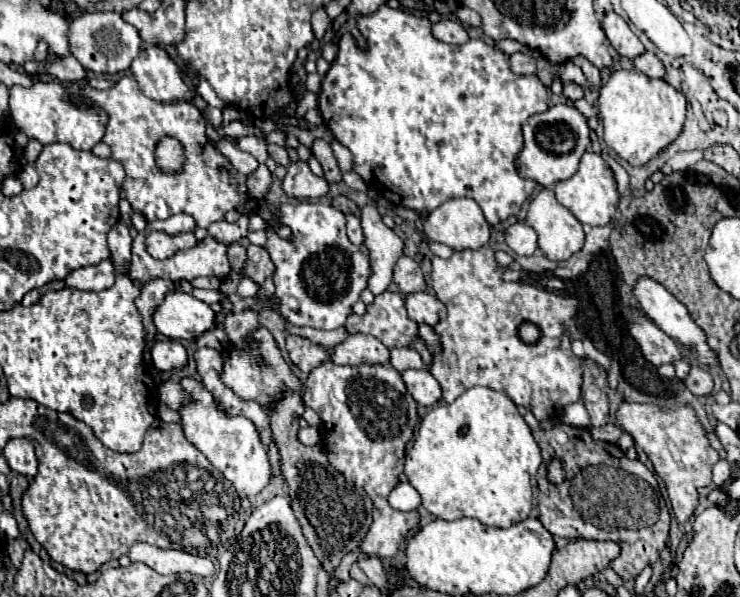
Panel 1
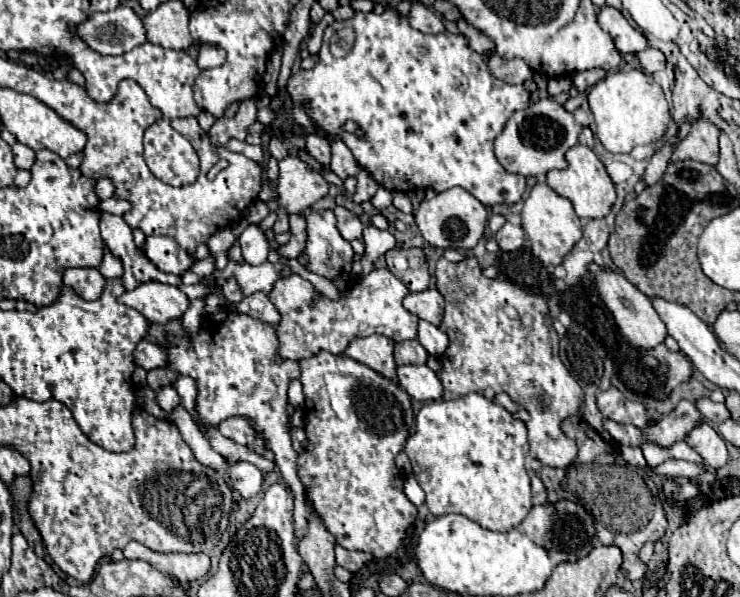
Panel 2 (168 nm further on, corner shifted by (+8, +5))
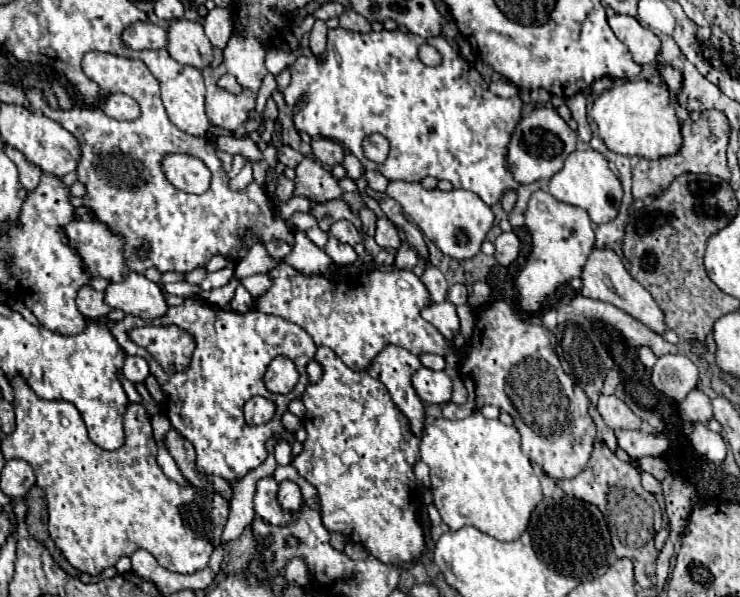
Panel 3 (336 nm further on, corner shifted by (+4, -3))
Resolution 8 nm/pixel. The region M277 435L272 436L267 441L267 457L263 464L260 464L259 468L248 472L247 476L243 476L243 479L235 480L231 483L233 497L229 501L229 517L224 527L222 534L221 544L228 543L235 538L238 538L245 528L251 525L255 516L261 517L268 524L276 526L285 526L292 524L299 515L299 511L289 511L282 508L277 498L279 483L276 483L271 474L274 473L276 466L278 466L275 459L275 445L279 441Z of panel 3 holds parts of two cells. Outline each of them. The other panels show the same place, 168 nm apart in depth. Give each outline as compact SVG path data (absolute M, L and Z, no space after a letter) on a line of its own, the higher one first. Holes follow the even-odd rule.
M277 435L268 439L267 457L259 468L248 472L248 475L243 476L243 479L231 483L233 497L229 501L229 517L222 534L222 545L238 538L245 528L253 522L256 516L254 498L257 483L261 478L271 477L278 466L275 459L275 445L279 439Z
M273 477L260 479L254 498L256 516L276 526L292 524L298 518L299 511L282 508L277 498L278 490L279 483Z

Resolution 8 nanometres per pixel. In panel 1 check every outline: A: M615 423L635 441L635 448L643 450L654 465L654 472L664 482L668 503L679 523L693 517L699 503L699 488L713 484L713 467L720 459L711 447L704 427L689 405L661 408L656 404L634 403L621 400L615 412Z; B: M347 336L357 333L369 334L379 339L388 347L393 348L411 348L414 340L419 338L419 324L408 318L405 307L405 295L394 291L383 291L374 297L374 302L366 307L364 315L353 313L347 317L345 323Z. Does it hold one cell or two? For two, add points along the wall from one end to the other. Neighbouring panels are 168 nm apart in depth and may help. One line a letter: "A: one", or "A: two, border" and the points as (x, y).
A: one
B: one

